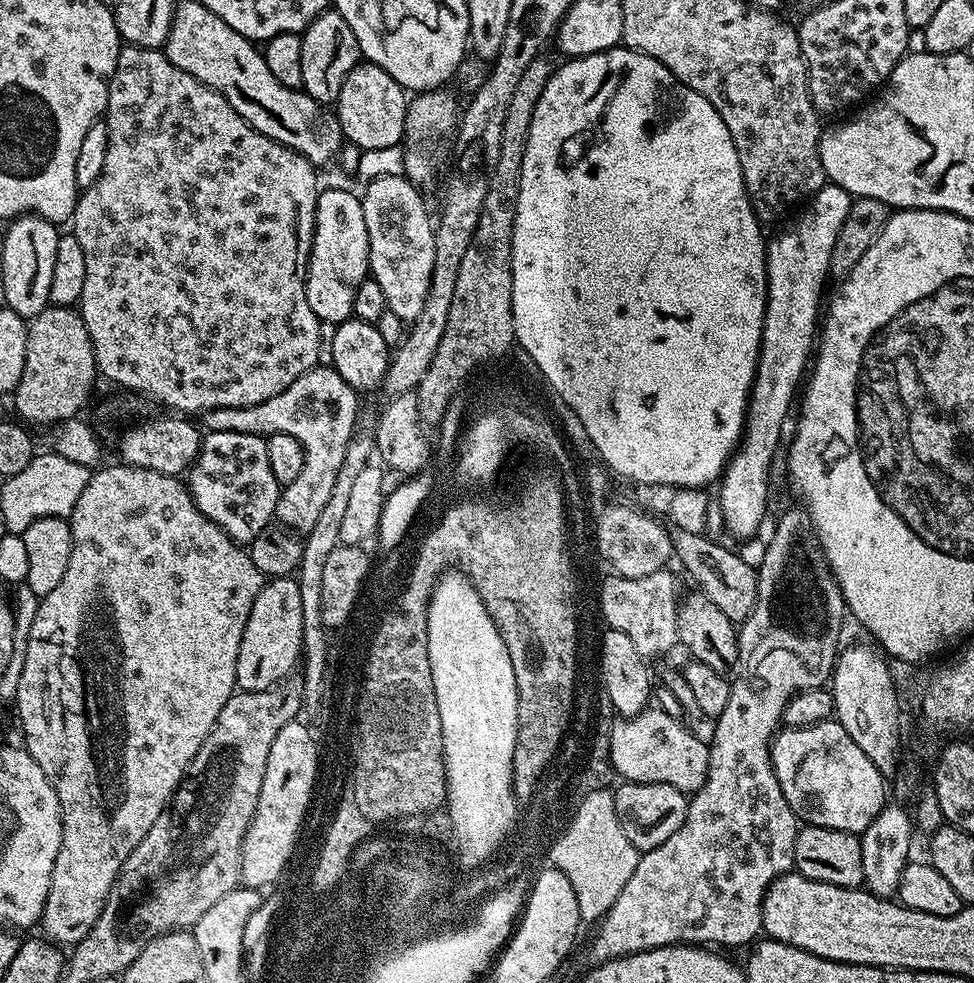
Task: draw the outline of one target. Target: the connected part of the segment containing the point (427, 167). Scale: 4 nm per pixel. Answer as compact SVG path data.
M447 87L433 88L430 92L413 95L408 102L408 113L404 123L404 139L402 141L402 149L404 148L404 168L402 168L402 172L411 184L416 185L421 190L427 190L435 182L441 164L447 165L450 160L450 149L453 147L456 129L462 115L462 104L456 101L454 93L448 91Z

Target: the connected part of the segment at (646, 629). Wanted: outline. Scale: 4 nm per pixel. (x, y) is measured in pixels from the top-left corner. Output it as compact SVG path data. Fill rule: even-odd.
M672 570L655 572L642 578L626 578L609 575L609 580L600 588L600 612L607 627L613 632L626 634L638 654L646 658L660 656L672 647L677 647L676 611L680 609L682 591Z

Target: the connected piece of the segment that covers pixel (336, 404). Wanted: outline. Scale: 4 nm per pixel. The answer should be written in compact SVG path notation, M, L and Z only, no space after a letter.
M317 366L306 374L294 378L282 394L274 394L274 398L266 398L266 402L258 402L254 406L230 406L229 408L209 408L203 413L203 427L208 432L245 432L255 436L270 437L275 432L290 434L290 438L298 438L304 448L302 474L294 478L294 482L283 485L280 497L276 503L275 519L283 527L297 534L306 534L314 530L314 522L318 522L318 514L326 507L330 494L334 494L334 481L338 479L338 470L342 470L342 462L346 458L346 446L352 440L354 429L358 424L358 407L356 408L358 393L349 386L346 378L338 374L331 366Z

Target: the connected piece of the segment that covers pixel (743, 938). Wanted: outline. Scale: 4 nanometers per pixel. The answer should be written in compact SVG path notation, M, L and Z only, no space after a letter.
M795 507L789 512L781 514L780 521L777 522L776 529L772 532L772 537L767 537L766 540L768 546L766 558L762 558L757 571L757 604L754 606L753 612L745 618L738 628L738 659L736 659L734 679L731 681L730 702L726 702L726 710L722 710L722 714L715 717L716 729L713 730L712 740L710 739L708 744L706 782L698 791L691 793L686 818L682 822L682 826L678 826L678 830L674 830L674 834L670 834L670 838L666 838L666 842L662 842L662 846L654 846L654 850L641 855L638 866L634 866L634 874L630 874L626 886L622 886L622 894L618 894L618 898L614 898L614 906L610 906L610 910L595 925L596 937L593 938L592 945L588 948L588 956L592 959L593 965L599 966L608 960L617 960L620 956L629 956L635 952L645 952L655 948L665 948L671 944L687 944L689 946L729 944L732 948L738 947L739 944L749 943L748 945L751 945L761 935L764 926L762 906L766 890L779 876L793 871L796 863L794 842L798 831L798 821L794 810L790 810L790 802L786 802L786 794L782 794L782 786L778 782L776 771L772 765L772 737L781 731L786 706L795 698L797 692L805 692L811 688L823 688L829 683L832 670L836 667L838 649L842 644L840 627L844 624L844 616L846 620L844 595L838 582L833 578L832 572L828 569L828 559L824 557L824 552L820 548L816 531L812 529L812 519L803 507Z

